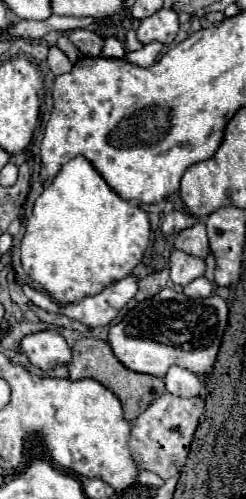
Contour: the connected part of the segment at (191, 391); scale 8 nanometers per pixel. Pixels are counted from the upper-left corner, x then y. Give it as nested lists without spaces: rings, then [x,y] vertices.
[[[170,367],[170,371],[166,373],[166,391],[178,395],[178,397],[196,397],[200,395],[200,381],[198,377],[184,369],[184,367]]]

